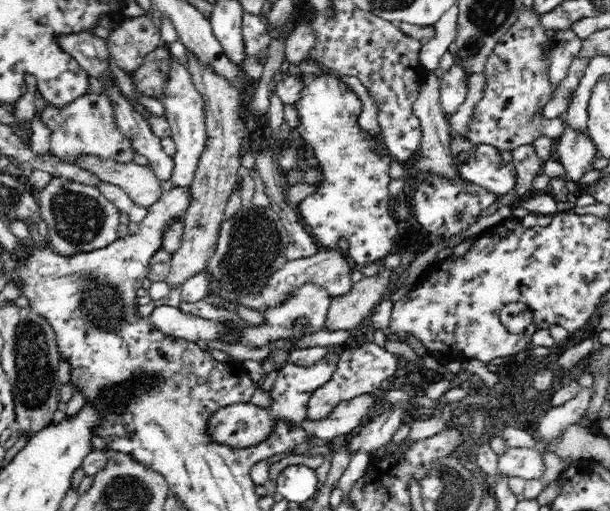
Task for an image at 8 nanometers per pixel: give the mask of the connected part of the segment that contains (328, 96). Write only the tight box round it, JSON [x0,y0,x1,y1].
[293,75,397,265]

